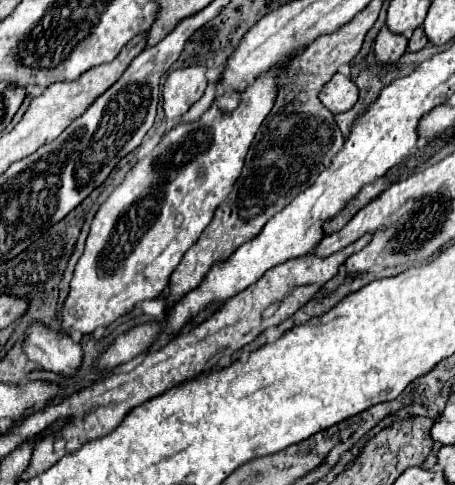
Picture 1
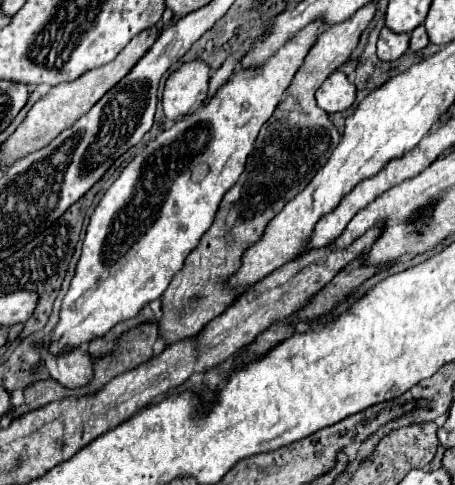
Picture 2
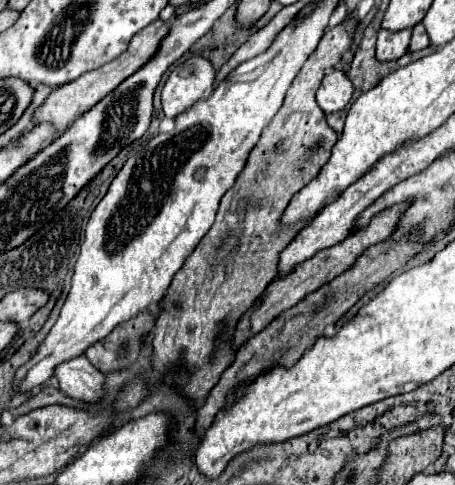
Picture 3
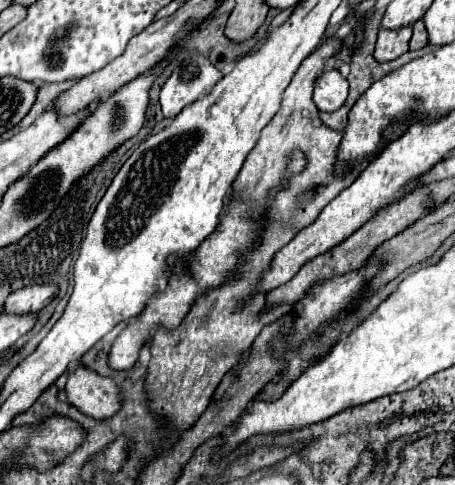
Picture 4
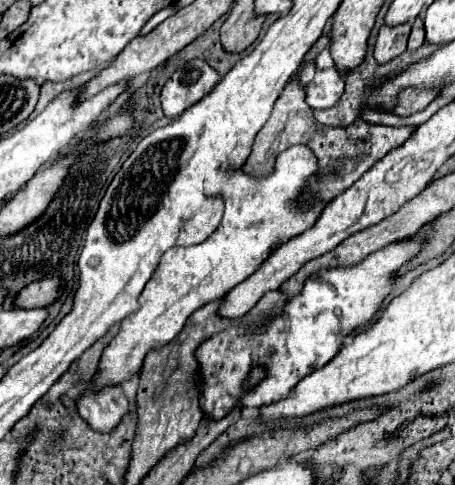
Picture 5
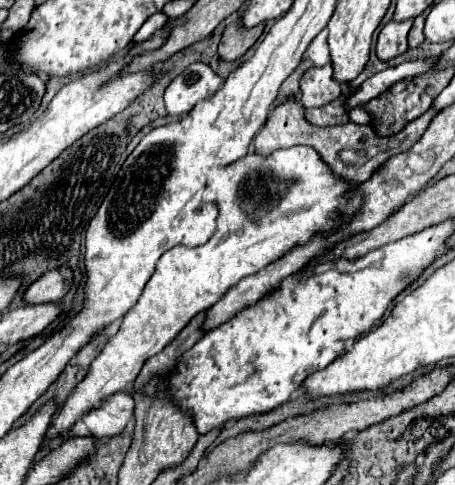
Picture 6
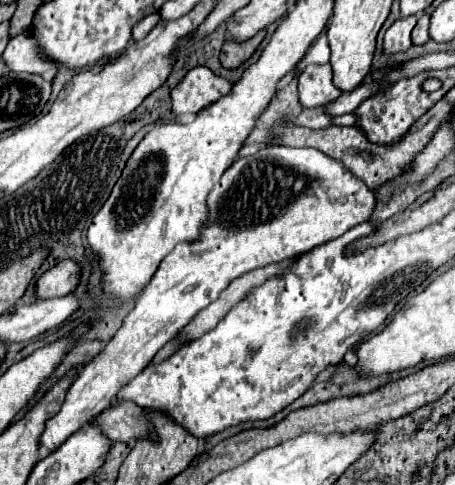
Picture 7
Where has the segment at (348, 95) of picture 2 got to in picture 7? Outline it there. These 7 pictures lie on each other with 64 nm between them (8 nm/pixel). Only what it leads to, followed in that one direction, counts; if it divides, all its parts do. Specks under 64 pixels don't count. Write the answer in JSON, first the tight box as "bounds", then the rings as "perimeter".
{"bounds":[298,64,342,108],"perimeter":[[[310,64],[298,76],[298,94],[304,108],[318,108],[336,100],[342,92],[332,82],[330,64]]]}

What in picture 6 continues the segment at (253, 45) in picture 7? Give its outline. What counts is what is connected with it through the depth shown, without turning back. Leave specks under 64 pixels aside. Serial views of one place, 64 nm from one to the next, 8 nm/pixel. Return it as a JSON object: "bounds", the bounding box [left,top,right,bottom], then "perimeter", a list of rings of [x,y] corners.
{"bounds":[218,18,264,62],"perimeter":[[[238,18],[232,26],[226,26],[226,30],[224,30],[222,42],[218,46],[220,58],[228,60],[228,62],[242,58],[252,48],[252,44],[262,36],[262,32],[264,32],[264,26],[256,26],[250,30],[240,28],[240,18]]]}

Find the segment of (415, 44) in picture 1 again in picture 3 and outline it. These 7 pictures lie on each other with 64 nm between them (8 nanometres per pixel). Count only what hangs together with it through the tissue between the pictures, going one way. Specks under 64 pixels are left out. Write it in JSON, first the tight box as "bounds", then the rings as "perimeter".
{"bounds":[410,22,430,52],"perimeter":[[[418,22],[418,24],[414,26],[414,32],[412,32],[410,52],[422,50],[422,48],[426,48],[428,44],[430,44],[430,40],[428,40],[428,34],[426,34],[426,30],[424,30],[424,24],[422,24],[422,22]]]}

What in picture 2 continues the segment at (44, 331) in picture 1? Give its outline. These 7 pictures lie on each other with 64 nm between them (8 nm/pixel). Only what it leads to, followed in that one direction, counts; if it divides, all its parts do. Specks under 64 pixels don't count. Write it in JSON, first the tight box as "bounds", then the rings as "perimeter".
{"bounds":[38,344,94,388],"perimeter":[[[42,344],[38,350],[50,376],[58,380],[64,388],[84,388],[92,382],[94,370],[86,348],[76,348],[76,352],[72,350],[72,352],[66,352],[64,356],[48,354],[46,344]]]}

